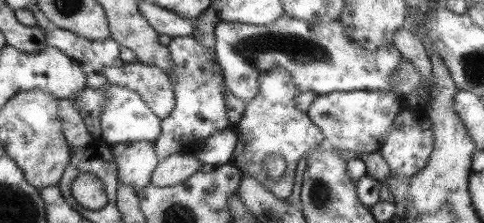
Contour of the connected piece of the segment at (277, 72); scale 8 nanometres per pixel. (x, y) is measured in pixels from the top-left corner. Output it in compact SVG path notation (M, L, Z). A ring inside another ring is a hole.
M273 67L258 76L258 91L253 98L246 103L243 116L235 124L237 135L237 148L231 156L233 164L242 175L249 175L269 193L286 202L295 188L295 176L297 176L297 163L303 154L311 149L325 145L324 135L319 127L311 122L308 113L299 110L294 103L295 97L300 93L296 80L284 68ZM267 156L281 156L289 165L288 174L279 182L269 180L263 171L263 160Z

